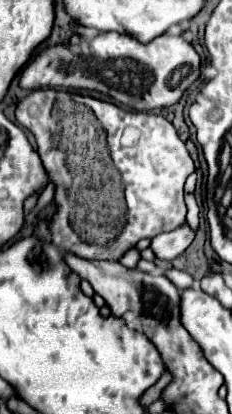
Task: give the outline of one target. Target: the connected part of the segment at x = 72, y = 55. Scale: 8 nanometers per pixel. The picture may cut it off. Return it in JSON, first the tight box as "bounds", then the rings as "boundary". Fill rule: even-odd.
{"bounds":[17,27,201,112],"boundary":[[[170,27],[147,44],[119,32],[105,32],[83,42],[53,44],[39,50],[31,62],[27,62],[27,66],[17,74],[17,82],[23,90],[91,90],[139,112],[171,106],[179,102],[183,92],[199,76],[201,58],[193,46],[183,40],[184,31],[181,27]]]}

